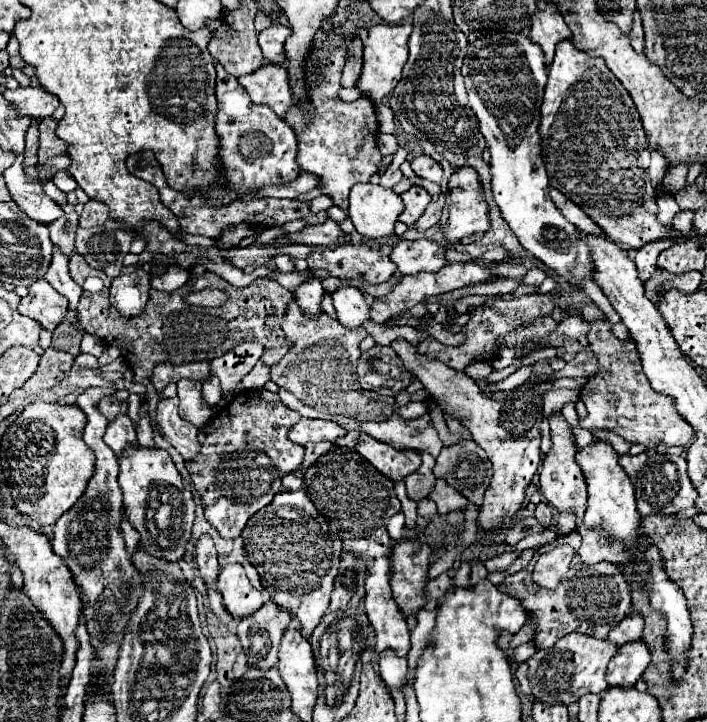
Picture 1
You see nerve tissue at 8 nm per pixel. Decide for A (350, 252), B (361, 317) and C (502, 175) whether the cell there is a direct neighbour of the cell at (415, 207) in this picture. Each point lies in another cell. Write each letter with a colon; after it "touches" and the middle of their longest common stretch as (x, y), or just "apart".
A: apart
B: apart
C: apart

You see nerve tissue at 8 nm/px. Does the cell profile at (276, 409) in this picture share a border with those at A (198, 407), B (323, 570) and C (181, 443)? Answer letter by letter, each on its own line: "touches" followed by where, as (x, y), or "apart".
A: touches (207, 422)
B: touches (260, 509)
C: touches (199, 443)

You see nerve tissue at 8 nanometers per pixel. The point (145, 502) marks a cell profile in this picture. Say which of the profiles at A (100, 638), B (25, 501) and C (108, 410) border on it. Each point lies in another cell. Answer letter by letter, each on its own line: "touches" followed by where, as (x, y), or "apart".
A: touches (118, 482)
B: apart
C: apart

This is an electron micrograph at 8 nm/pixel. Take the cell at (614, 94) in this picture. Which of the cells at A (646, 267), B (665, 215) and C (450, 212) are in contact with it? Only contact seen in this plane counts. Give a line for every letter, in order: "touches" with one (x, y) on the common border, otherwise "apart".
A: touches (655, 240)
B: touches (664, 225)
C: apart

